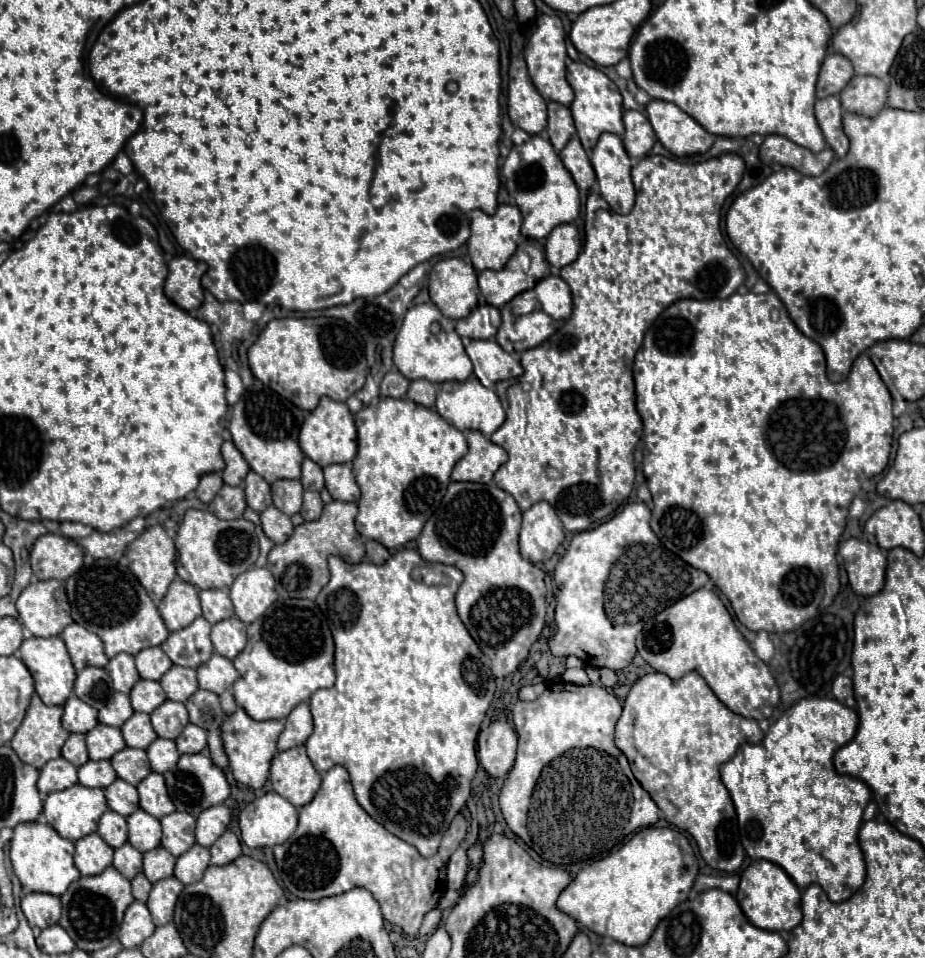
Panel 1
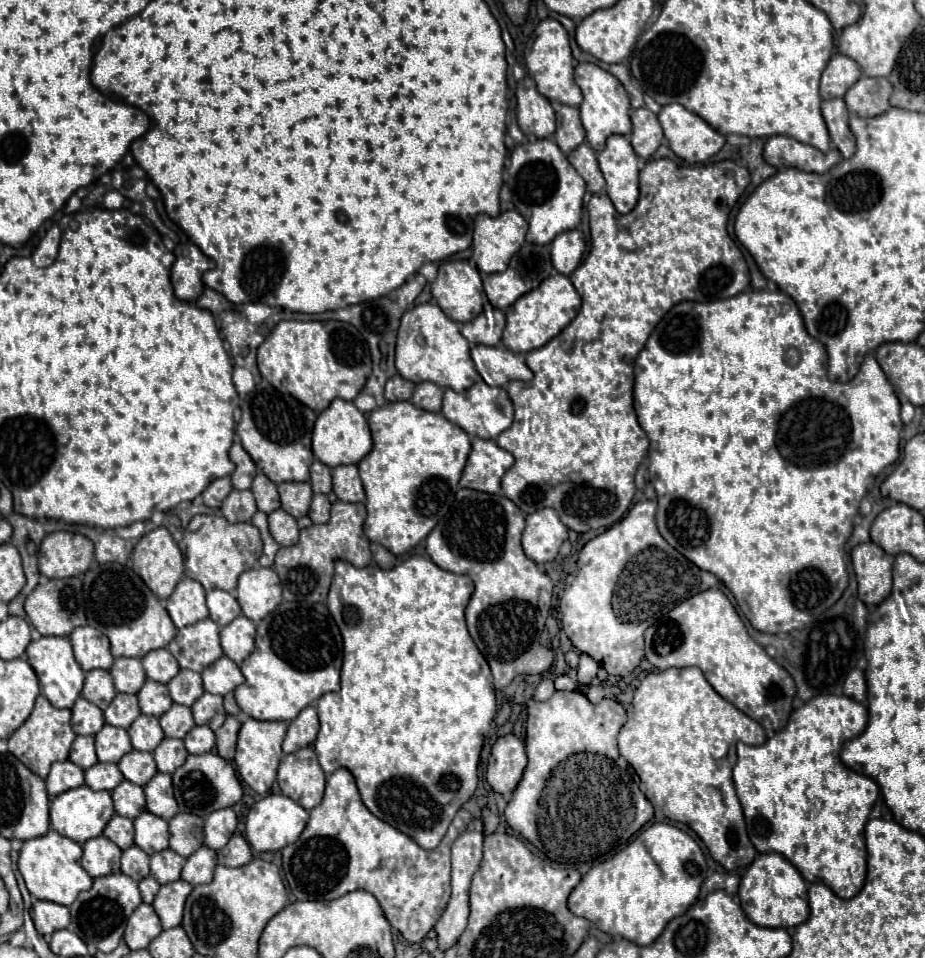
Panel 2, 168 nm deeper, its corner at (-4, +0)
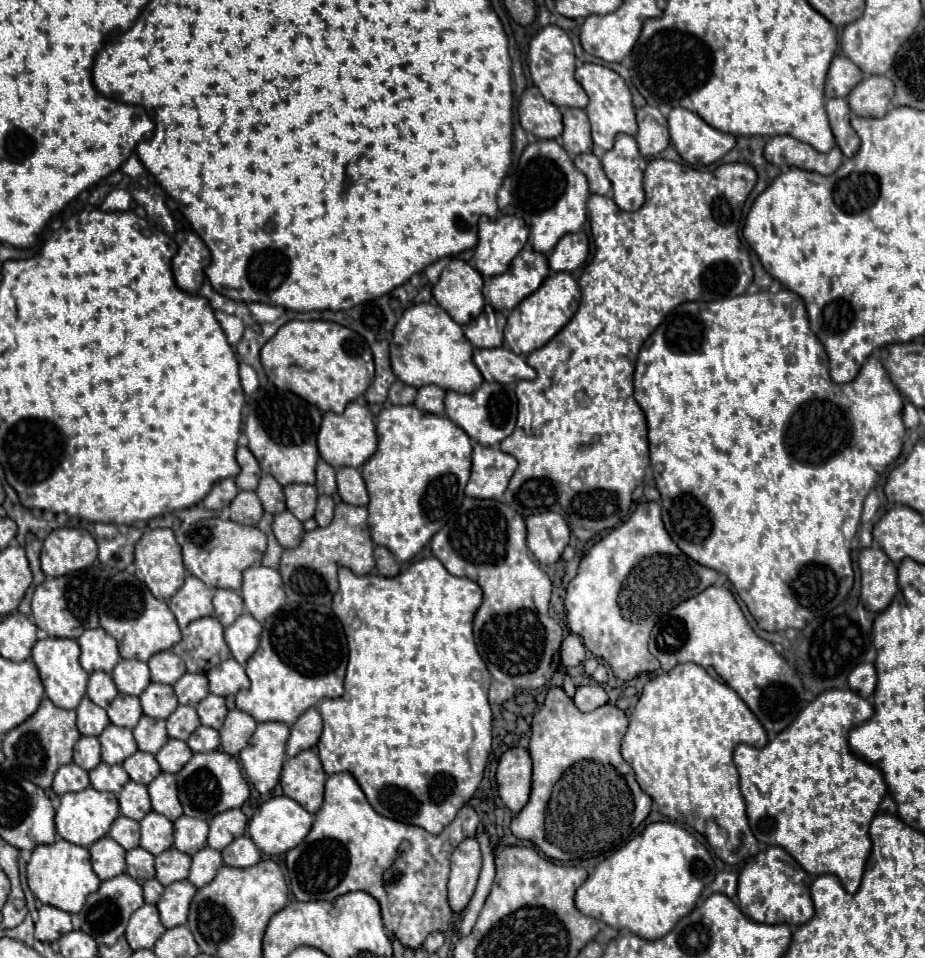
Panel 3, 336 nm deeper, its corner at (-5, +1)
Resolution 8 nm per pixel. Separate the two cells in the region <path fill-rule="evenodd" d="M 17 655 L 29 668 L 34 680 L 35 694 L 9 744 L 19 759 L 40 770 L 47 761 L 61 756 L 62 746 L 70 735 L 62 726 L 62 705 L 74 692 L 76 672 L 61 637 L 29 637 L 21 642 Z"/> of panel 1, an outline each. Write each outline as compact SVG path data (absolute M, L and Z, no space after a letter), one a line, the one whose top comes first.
M29 637L21 642L17 655L29 668L34 680L35 694L45 705L62 706L74 692L76 672L67 655L67 647L61 637Z
M37 694L31 697L29 707L12 741L9 743L19 759L40 770L47 761L61 756L61 749L70 733L62 726L62 706L45 705Z

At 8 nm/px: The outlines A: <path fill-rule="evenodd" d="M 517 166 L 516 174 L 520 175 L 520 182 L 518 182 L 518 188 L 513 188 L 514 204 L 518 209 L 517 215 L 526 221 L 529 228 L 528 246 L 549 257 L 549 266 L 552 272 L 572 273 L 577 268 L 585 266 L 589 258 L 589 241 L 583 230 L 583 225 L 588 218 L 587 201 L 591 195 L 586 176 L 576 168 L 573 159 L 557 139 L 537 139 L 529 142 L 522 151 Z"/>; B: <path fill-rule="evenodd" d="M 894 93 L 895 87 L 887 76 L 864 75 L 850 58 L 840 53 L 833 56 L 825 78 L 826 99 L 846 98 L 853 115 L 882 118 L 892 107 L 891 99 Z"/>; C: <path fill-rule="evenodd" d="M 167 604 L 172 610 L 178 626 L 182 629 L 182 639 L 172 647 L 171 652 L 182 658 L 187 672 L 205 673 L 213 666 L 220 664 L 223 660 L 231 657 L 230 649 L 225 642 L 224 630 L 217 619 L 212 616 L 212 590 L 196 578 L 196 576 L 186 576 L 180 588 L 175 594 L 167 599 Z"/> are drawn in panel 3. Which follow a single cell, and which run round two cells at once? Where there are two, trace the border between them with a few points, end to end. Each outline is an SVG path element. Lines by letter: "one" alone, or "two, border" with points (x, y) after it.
A: two, border (582, 230), (566, 233), (553, 246), (549, 255)
B: two, border (865, 75), (847, 94), (847, 97)
C: two, border (211, 616), (207, 615), (194, 619), (183, 629)

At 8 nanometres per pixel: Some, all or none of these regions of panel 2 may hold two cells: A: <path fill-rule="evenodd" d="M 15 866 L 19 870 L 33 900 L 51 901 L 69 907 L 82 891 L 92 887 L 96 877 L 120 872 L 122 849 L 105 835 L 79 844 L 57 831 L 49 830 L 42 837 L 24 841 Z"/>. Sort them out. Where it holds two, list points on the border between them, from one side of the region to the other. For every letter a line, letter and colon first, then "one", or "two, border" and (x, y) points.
A: two, border (82, 844), (80, 865), (93, 879)

